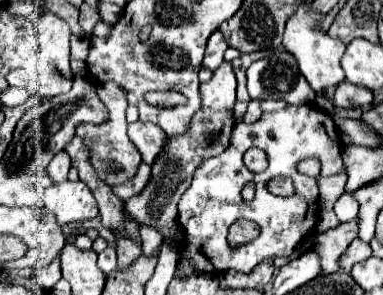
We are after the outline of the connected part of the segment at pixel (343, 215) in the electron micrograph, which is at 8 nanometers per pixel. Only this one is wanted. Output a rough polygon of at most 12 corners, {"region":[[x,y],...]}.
{"region":[[349,193],[335,203],[341,223],[359,215],[359,203]]}

